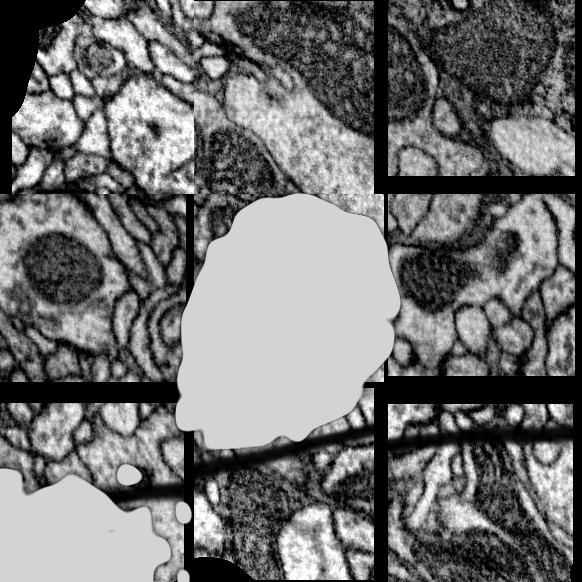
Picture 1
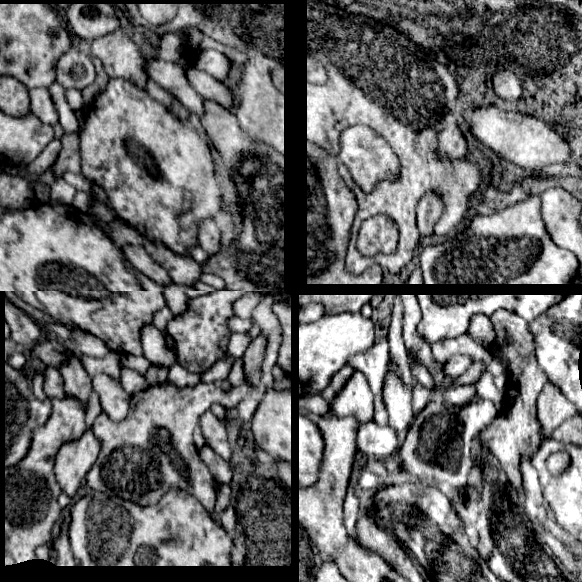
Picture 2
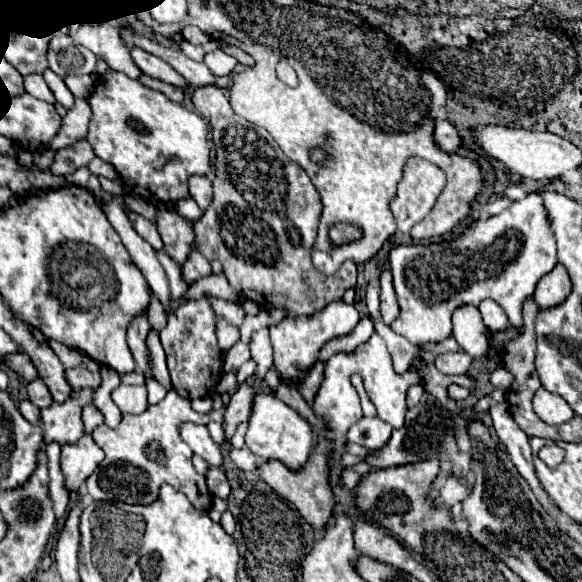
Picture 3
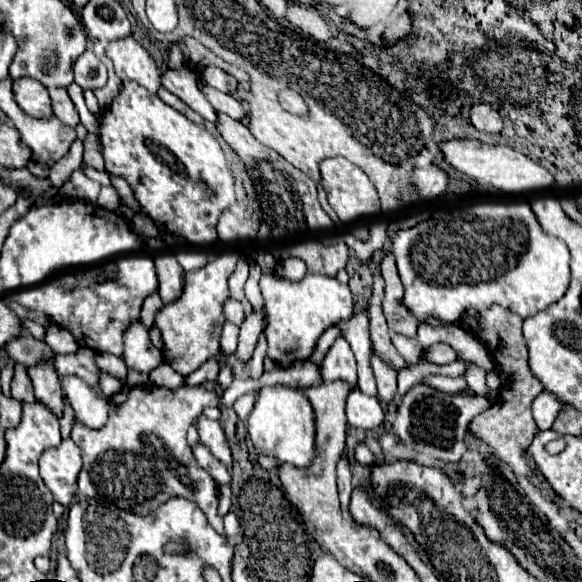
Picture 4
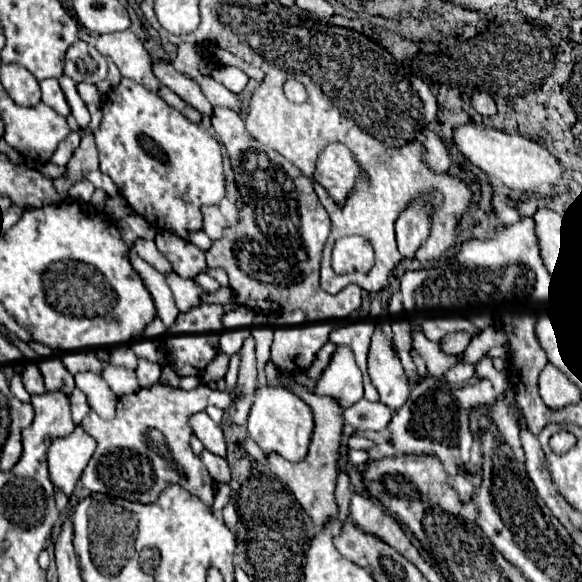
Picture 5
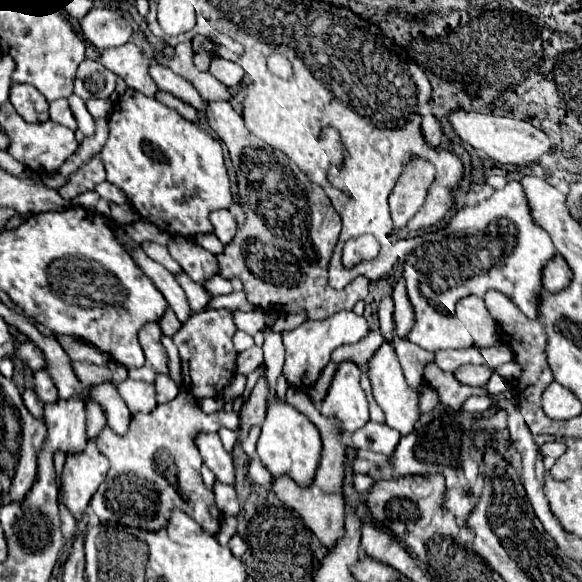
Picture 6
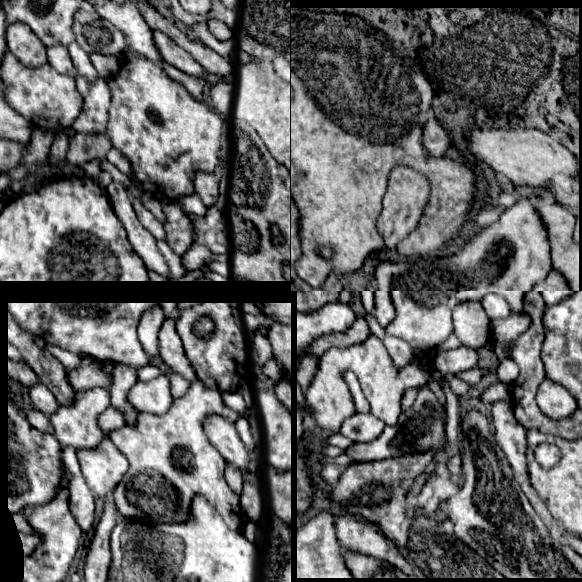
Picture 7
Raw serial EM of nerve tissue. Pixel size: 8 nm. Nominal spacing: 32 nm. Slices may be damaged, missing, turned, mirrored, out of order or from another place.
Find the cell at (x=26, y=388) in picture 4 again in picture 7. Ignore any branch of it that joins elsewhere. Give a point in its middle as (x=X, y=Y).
(x=42, y=398)

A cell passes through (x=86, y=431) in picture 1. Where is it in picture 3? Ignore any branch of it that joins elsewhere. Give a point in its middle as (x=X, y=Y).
(x=92, y=417)

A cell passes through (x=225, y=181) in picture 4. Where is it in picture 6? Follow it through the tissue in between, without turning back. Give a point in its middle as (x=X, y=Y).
(x=172, y=174)

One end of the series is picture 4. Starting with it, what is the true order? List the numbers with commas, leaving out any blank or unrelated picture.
4, 2, 5, 6, 3, 7, 1

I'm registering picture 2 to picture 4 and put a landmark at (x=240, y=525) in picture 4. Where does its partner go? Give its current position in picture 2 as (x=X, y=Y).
(x=238, y=521)

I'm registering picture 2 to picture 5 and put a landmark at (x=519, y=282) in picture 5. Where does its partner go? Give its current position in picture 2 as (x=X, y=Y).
(x=526, y=249)

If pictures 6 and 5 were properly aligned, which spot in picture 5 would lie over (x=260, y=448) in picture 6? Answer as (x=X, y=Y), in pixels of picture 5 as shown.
(x=249, y=422)

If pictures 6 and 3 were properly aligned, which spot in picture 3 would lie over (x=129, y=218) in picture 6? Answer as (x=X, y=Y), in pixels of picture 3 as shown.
(x=119, y=193)

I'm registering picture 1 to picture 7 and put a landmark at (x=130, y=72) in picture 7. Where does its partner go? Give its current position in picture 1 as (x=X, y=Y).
(x=129, y=90)

